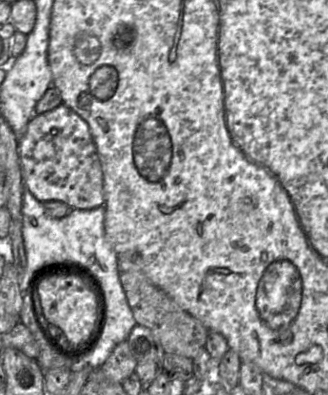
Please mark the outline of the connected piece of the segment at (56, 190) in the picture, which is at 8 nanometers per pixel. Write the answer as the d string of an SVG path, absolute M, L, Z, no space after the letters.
M64 104L35 115L19 138L22 177L26 187L42 203L61 201L71 209L94 209L104 206L103 171L90 129L85 120Z

